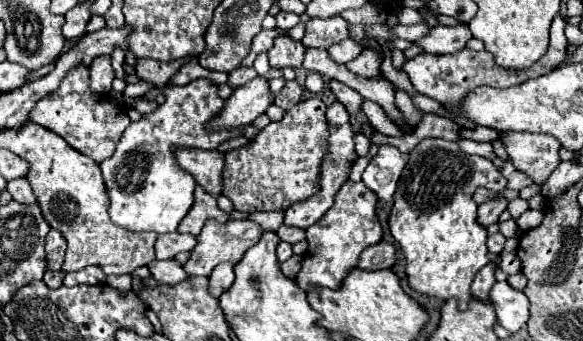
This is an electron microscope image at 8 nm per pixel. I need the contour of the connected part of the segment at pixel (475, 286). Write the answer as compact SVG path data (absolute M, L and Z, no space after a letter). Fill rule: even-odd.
M492 258L478 274L476 274L476 278L474 278L474 282L472 282L472 296L474 298L488 298L488 294L490 294L490 288L494 286L494 282L496 282L496 278L494 278L494 270L498 268L498 260L496 258Z

